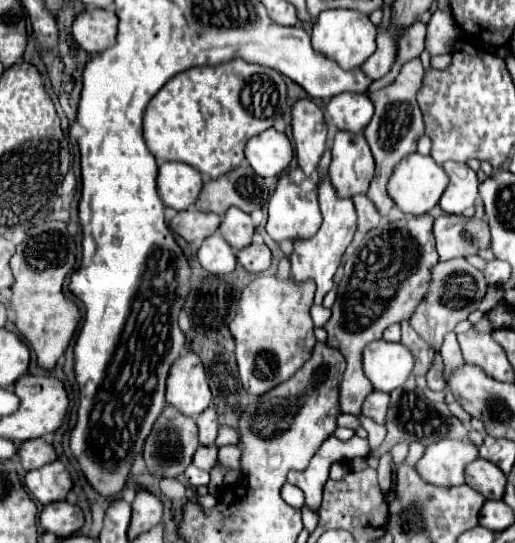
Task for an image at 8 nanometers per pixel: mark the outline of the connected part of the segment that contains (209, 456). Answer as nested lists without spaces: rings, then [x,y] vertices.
[[[199,446],[193,456],[193,464],[201,470],[211,470],[215,464],[215,458],[217,458],[217,446],[211,446],[211,448]]]

